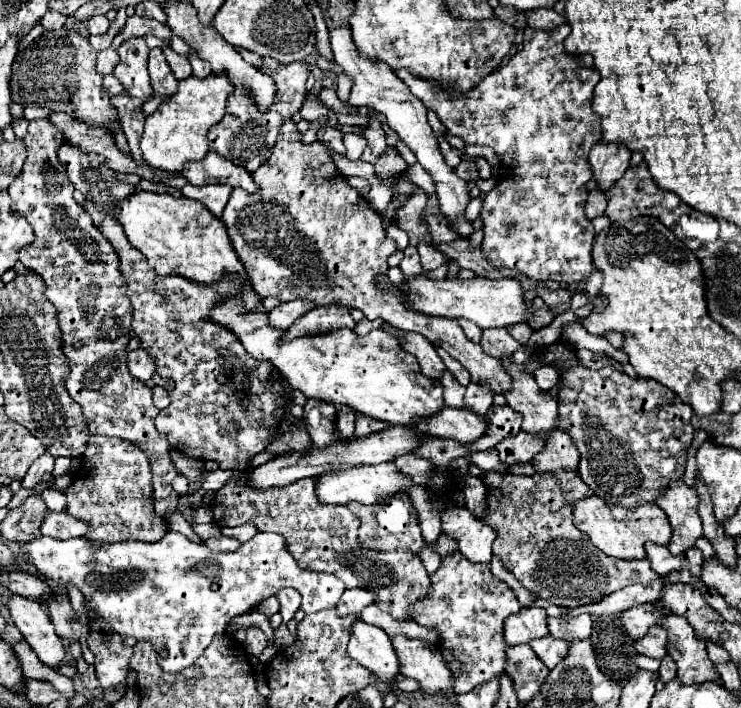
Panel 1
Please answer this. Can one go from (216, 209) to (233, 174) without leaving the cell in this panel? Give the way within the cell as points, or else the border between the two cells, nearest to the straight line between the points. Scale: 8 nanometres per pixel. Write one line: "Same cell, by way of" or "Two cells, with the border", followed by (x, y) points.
Two cells, with the border (188, 182), (196, 186), (223, 184), (230, 185), (233, 188)

